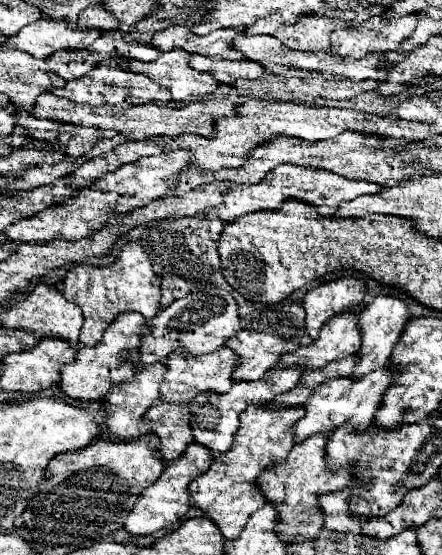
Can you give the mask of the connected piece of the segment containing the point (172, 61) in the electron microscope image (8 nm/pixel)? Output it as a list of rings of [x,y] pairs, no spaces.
[[[171,50],[161,54],[153,62],[130,62],[129,58],[116,58],[118,64],[127,63],[135,72],[151,76],[155,82],[167,86],[173,94],[173,100],[185,102],[191,96],[201,96],[213,90],[215,80],[207,74],[195,72],[189,62],[189,54],[183,50]]]

